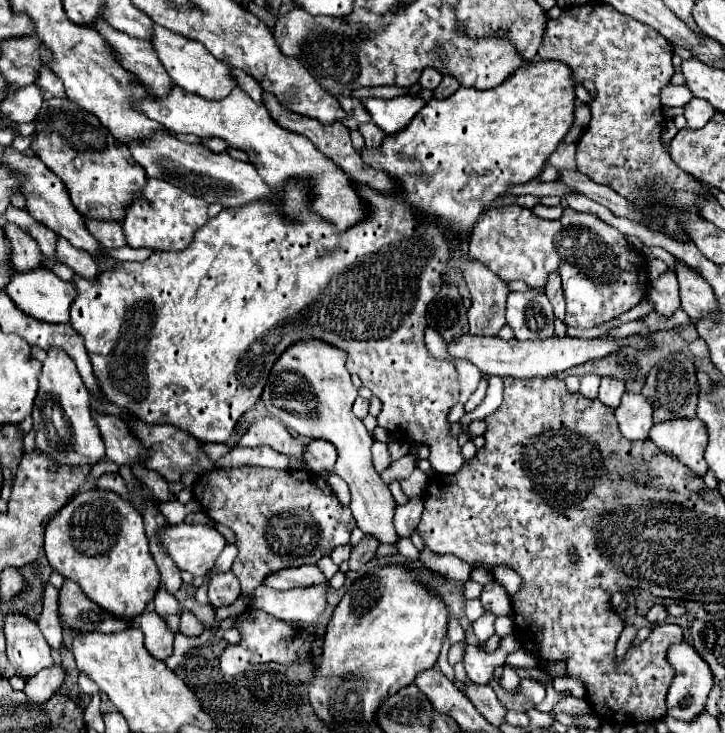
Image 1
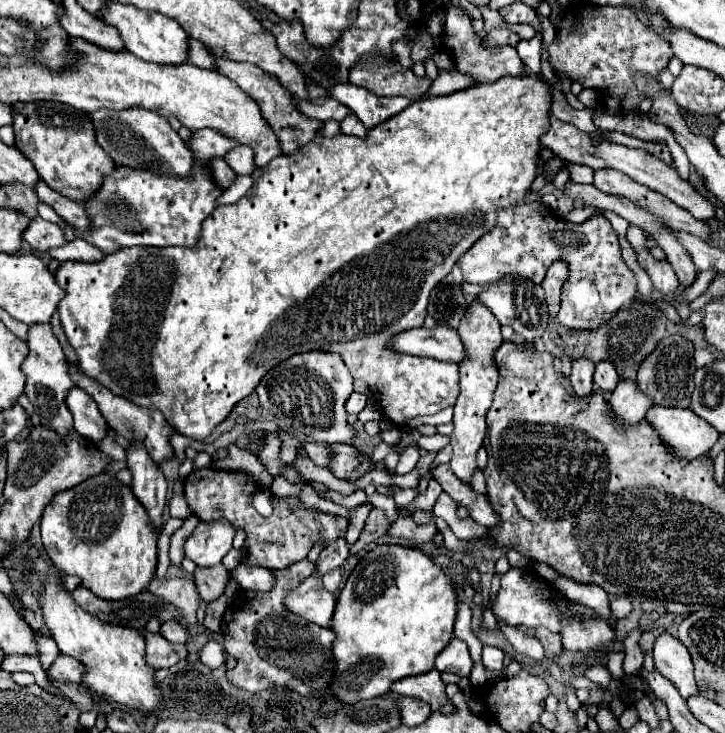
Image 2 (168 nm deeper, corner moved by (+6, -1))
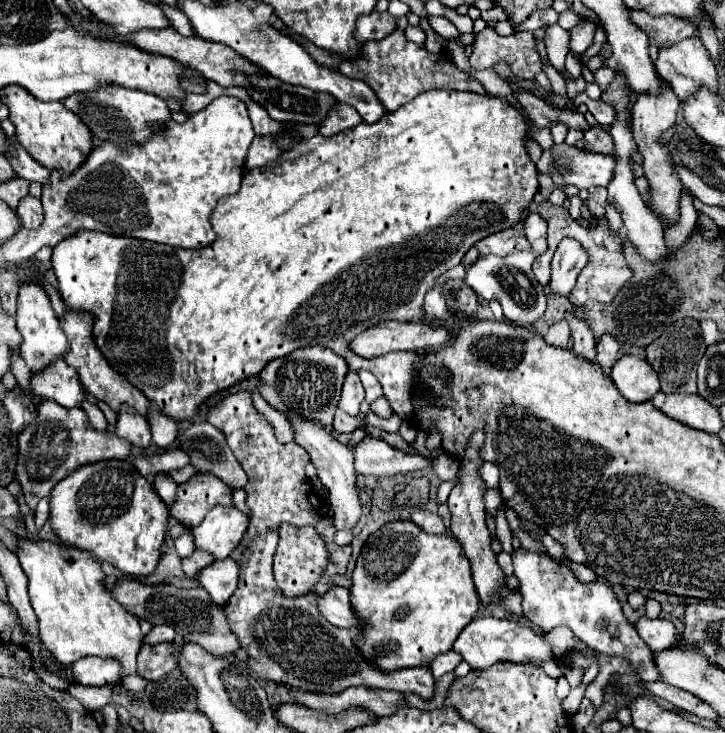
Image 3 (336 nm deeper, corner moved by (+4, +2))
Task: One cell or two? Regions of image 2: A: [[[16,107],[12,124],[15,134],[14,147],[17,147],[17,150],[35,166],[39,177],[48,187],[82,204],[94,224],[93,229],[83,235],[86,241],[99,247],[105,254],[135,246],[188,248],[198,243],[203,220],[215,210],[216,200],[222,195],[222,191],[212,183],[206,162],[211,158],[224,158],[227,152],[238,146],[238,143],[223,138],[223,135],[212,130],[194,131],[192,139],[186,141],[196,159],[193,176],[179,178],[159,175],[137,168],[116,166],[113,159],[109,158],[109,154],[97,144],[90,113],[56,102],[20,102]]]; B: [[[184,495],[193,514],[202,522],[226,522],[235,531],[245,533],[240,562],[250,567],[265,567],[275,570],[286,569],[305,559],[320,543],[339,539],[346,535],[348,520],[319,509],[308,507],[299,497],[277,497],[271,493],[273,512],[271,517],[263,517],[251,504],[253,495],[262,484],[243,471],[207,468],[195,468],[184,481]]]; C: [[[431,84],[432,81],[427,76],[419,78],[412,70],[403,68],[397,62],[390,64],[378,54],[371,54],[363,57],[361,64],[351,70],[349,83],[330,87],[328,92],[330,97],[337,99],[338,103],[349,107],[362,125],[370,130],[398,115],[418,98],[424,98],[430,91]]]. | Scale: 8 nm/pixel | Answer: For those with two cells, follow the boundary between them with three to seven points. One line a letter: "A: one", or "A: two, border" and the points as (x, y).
A: two, border (116, 166), (113, 172), (101, 183), (98, 190), (82, 204)
B: one
C: two, border (350, 82), (381, 96), (402, 95), (416, 99)

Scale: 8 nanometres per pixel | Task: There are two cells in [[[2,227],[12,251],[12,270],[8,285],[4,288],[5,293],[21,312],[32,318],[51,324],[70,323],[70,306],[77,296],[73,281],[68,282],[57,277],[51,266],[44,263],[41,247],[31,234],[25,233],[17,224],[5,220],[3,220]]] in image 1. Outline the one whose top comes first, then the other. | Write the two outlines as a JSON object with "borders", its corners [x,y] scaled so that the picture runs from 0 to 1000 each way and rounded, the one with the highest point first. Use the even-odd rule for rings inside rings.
{"borders":[[[[4,300],[3,310],[7,325],[15,334],[17,367],[28,371],[47,368],[61,360],[61,349],[57,337],[43,319],[34,318],[23,306]]],[[[65,359],[36,371],[17,367],[6,397],[29,426],[44,434],[70,442],[97,441],[97,417],[106,404],[106,396],[103,396],[101,383],[94,385],[79,378]]]]}

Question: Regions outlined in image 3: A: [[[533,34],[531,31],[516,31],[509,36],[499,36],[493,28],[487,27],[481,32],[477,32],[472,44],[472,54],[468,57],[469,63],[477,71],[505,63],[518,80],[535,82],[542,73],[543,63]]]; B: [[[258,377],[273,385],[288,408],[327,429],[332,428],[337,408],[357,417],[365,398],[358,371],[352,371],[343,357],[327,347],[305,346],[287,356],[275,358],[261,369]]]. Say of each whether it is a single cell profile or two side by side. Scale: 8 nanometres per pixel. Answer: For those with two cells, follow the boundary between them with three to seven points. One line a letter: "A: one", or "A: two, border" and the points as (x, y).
A: one
B: two, border (350, 370), (344, 375), (338, 397), (338, 407)

